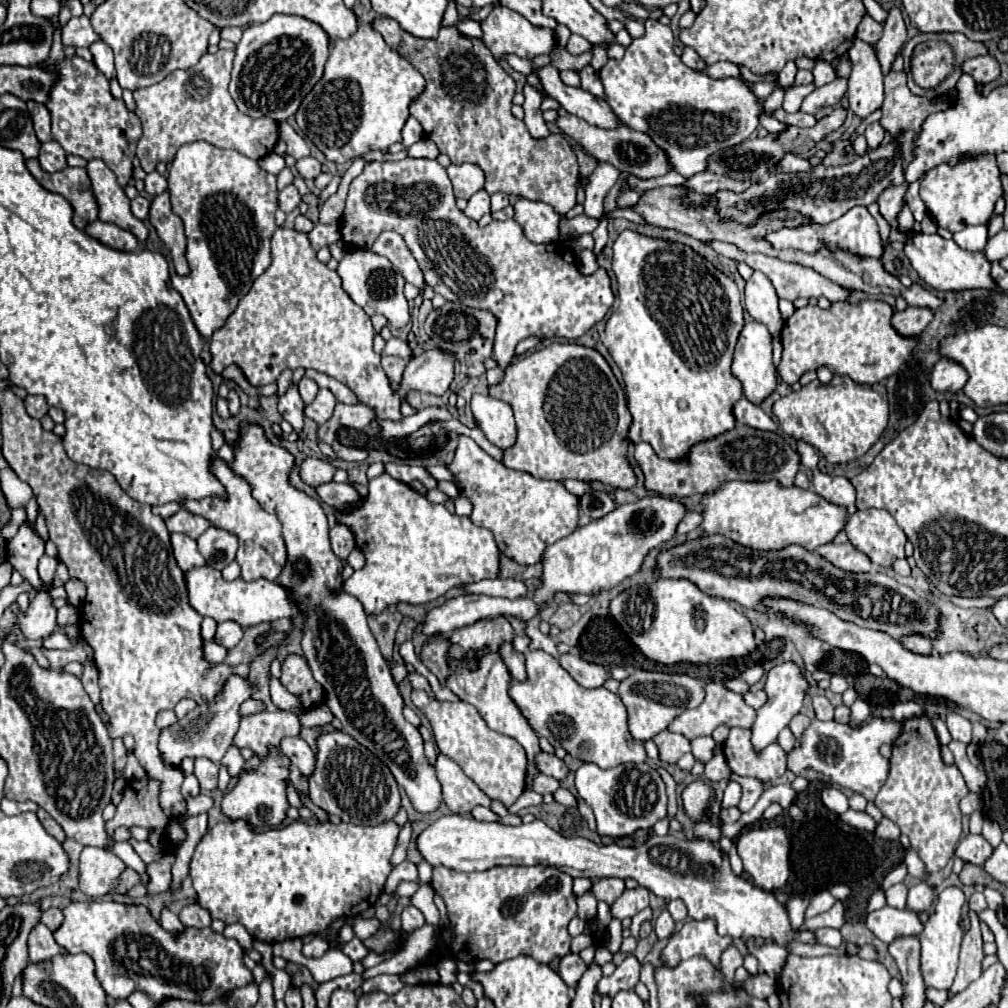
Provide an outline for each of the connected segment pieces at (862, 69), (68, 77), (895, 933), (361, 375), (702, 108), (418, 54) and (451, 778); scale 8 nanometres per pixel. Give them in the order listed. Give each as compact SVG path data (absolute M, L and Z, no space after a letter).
M856 39L848 55L852 61L852 75L848 79L850 109L858 117L868 117L884 101L884 73L874 45Z
M74 55L72 59L64 59L58 73L60 81L52 87L52 97L46 105L52 115L52 137L64 147L66 153L80 155L84 159L102 159L116 173L118 183L126 187L132 179L136 145L142 137L140 119L124 107L122 99L114 99L110 95L108 79L96 69L94 63Z
M884 905L878 911L872 911L864 919L866 927L884 943L892 943L902 935L920 935L922 923L916 913L900 911L890 905Z
M278 227L272 235L270 267L238 301L224 327L212 333L212 341L208 343L212 353L210 367L220 373L226 365L238 365L254 387L276 383L288 367L292 371L298 367L316 369L344 383L384 421L402 419L400 405L410 391L442 395L448 389L454 377L454 357L440 351L416 355L406 365L398 389L394 389L380 365L380 355L372 349L374 337L376 331L370 317L344 293L338 273L316 259L308 235Z
M646 19L644 23L644 37L634 39L620 61L610 59L600 69L608 103L622 125L648 133L656 145L672 157L672 167L680 175L690 177L702 173L712 153L750 137L758 127L760 105L756 103L756 95L742 81L714 81L688 69L672 51L674 37L668 25L656 19Z
M382 17L374 19L372 27L384 37L392 49L396 49L404 59L408 59L426 79L426 91L410 105L410 115L418 119L428 139L436 143L440 153L446 153L452 163L476 163L486 175L486 191L488 193L508 193L526 197L532 201L544 201L556 209L556 213L566 215L576 205L576 177L578 161L576 155L562 135L550 135L546 139L534 139L524 121L516 119L510 113L512 97L516 91L514 79L500 67L494 59L492 51L482 43L482 39L470 39L462 35L456 27L440 27L438 37L420 39L406 33L394 19Z
M438 755L436 773L442 783L444 803L452 813L470 813L476 805L490 807L490 797L452 759Z

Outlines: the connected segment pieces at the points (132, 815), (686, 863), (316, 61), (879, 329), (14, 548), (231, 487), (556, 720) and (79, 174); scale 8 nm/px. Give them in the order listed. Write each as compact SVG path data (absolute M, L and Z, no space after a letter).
M146 775L142 779L130 779L124 787L122 801L118 803L114 819L106 823L106 831L112 837L112 831L120 825L140 825L148 831L166 829L168 817L160 807L160 781Z
M444 815L416 837L416 849L430 865L434 865L434 867L444 865L444 867L454 869L454 871L486 871L486 869L498 867L498 865L546 865L546 867L554 867L554 869L558 869L570 877L636 879L640 887L646 887L656 897L662 897L666 901L682 899L684 905L688 907L688 915L692 919L716 919L718 935L742 937L742 939L762 937L762 939L774 941L782 947L788 947L790 941L816 945L814 931L794 929L790 925L788 909L784 903L780 903L774 897L774 893L768 893L768 891L752 885L750 881L734 875L730 869L730 861L728 861L726 853L720 847L716 847L712 841L704 841L704 839L678 839L674 835L664 835L664 837L652 835L644 845L632 849L632 847L618 847L616 843L596 845L584 837L562 837L560 833L556 833L544 821L538 821L538 819L534 823L528 823L528 825L510 827L510 825L502 825L502 823L476 821L474 817L464 817L464 815Z
M272 15L266 23L244 31L234 57L230 95L242 113L250 117L270 117L284 121L296 113L300 101L322 77L330 53L326 31L298 15Z
M864 301L858 305L832 303L830 309L802 307L796 309L782 327L782 363L778 367L780 377L792 385L806 371L828 367L834 375L848 375L856 383L880 383L888 379L904 363L904 357L912 355L916 339L900 337L892 325L892 307L884 301Z
M24 521L20 525L18 533L8 541L8 553L8 561L24 575L24 579L32 583L32 587L46 589L36 573L38 561L44 555L44 539L38 535L34 523Z
M214 457L212 463L210 463L210 471L224 485L228 497L222 499L222 497L212 495L212 497L204 497L204 499L198 499L198 501L182 499L180 501L182 509L190 511L192 515L200 515L206 521L210 521L210 525L226 529L226 531L230 531L232 535L238 537L236 561L242 569L242 579L244 581L254 581L254 579L260 579L260 577L264 577L268 581L278 579L278 575L282 573L282 569L286 565L286 545L284 545L284 539L282 539L282 525L280 525L278 517L262 509L262 505L252 497L250 483L244 477L236 475L226 461L222 461L220 457Z
M526 651L526 671L528 671L528 679L524 683L514 681L512 689L510 689L510 697L516 701L516 705L520 707L522 715L530 721L530 725L534 727L534 731L540 737L546 737L554 747L564 747L574 759L580 761L590 761L596 763L602 769L610 769L610 767L618 767L622 763L646 763L646 749L642 741L636 741L630 731L628 731L628 713L624 709L624 703L620 701L618 695L610 693L606 687L600 689L584 689L582 685L578 685L570 673L566 669L562 669L562 665L550 657L544 651Z
M28 159L26 167L44 189L58 193L66 201L70 201L74 209L72 223L78 229L84 229L88 223L98 219L98 207L92 195L92 185L86 169L66 167L56 173L44 173L44 169L40 169L40 163L36 159Z

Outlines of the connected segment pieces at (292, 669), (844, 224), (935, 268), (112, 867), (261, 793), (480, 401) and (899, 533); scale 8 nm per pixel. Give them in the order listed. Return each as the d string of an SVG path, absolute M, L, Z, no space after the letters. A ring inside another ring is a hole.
M290 655L284 665L282 665L282 677L280 677L282 685L292 691L292 693L300 693L302 695L302 707L304 709L312 709L318 703L322 703L324 691L322 687L314 681L306 661L298 655Z
M852 207L846 211L842 217L830 221L828 225L820 223L802 223L798 227L782 227L778 231L772 231L764 237L774 249L798 249L804 253L818 253L822 247L830 251L848 251L858 257L872 257L872 259L882 259L884 255L884 245L882 237L878 233L878 223L876 219L868 213L866 207Z
M914 233L912 243L904 245L906 257L910 259L916 273L936 291L964 291L964 289L992 289L996 293L1004 293L996 281L990 277L992 263L986 259L982 251L964 251L954 241L946 241L940 235L924 235Z
M84 847L80 855L80 889L88 897L102 897L118 887L126 865L110 851Z
M272 749L268 761L260 763L258 757L252 757L250 761L246 761L244 771L240 773L240 781L238 785L224 795L222 801L222 813L228 819L244 819L248 821L254 829L270 829L276 825L282 825L284 817L286 817L286 791L284 791L284 781L288 779L288 757L284 757L280 751ZM252 767L254 773L246 773L246 769Z
M476 393L470 401L474 419L482 433L500 449L508 449L516 441L516 423L512 407L492 395Z
M856 511L848 517L844 531L850 543L880 567L892 567L896 559L904 557L906 535L888 511Z

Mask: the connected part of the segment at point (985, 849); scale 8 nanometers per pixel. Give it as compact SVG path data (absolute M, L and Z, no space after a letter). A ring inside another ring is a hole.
M972 833L956 849L956 857L974 865L984 865L992 853L994 847L982 835L972 835Z

